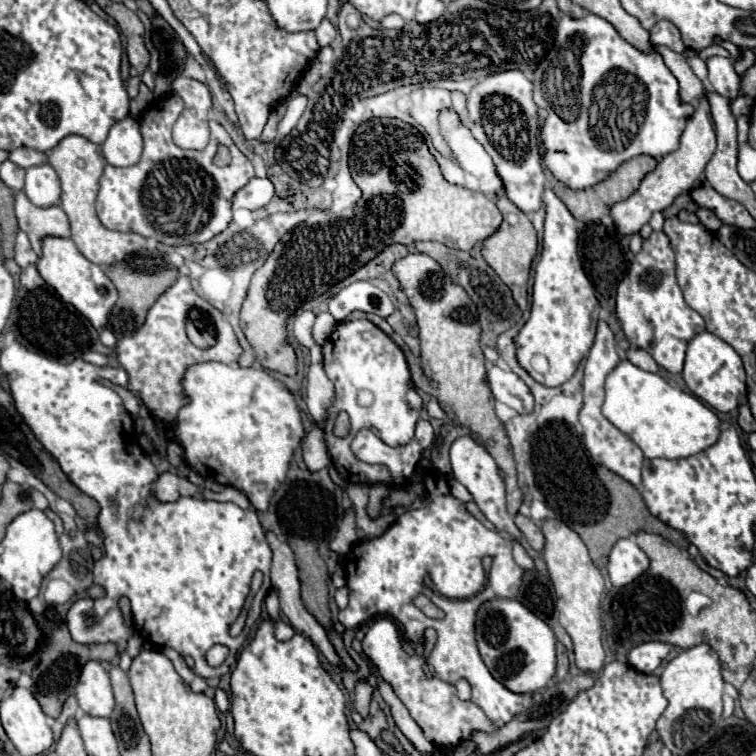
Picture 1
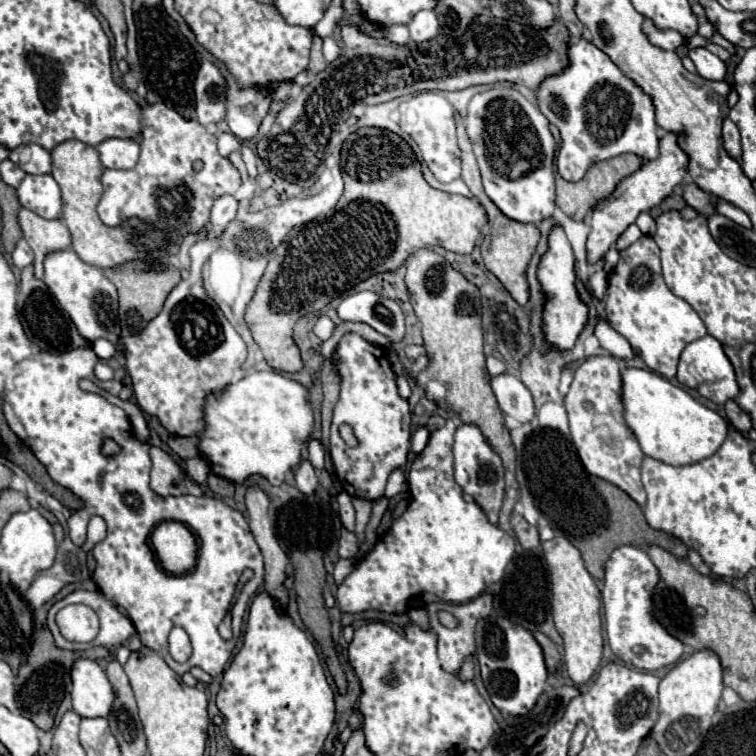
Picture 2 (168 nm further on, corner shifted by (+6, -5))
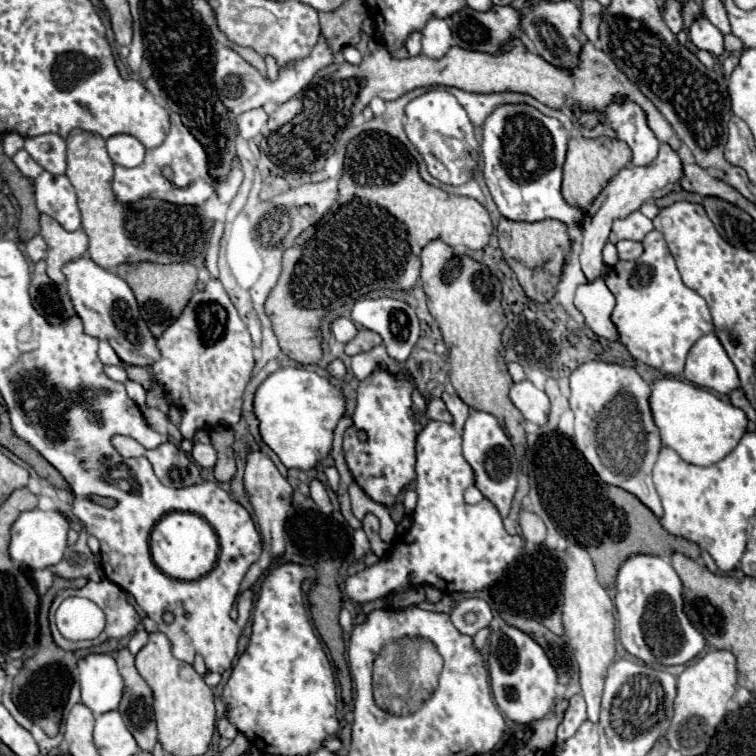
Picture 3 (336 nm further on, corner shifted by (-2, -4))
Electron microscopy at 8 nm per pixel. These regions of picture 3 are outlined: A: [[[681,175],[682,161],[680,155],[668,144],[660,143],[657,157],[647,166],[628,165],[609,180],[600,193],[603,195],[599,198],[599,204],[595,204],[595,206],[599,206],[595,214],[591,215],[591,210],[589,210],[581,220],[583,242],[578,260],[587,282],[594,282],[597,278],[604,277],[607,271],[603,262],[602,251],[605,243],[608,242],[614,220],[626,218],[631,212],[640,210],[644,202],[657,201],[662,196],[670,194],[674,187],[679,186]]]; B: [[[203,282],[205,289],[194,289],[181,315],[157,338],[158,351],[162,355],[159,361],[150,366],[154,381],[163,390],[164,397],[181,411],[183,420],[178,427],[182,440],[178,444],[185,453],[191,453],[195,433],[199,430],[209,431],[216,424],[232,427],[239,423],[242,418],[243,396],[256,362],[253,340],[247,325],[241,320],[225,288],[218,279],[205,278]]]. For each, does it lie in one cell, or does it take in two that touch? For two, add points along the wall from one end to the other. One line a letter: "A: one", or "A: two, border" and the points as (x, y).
A: one
B: one

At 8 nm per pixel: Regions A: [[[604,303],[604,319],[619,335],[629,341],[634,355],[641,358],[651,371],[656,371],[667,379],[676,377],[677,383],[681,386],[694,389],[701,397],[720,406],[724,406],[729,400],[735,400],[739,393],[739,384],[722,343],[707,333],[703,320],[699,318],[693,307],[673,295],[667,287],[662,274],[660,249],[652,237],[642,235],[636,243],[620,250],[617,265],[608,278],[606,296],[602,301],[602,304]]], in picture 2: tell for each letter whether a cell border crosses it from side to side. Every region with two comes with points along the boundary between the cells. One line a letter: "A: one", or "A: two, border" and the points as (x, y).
A: two, border (708, 334), (692, 340), (682, 350), (677, 362), (676, 376)

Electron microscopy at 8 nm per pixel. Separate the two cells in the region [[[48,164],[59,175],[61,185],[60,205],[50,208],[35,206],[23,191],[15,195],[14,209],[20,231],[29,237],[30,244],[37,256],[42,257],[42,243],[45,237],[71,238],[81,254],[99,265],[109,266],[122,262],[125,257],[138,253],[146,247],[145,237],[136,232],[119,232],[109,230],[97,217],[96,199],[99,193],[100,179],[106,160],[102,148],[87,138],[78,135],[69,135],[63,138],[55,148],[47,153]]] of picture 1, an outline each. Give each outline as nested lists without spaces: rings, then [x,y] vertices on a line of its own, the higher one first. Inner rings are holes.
[[[69,135],[63,138],[55,148],[52,148],[47,153],[47,157],[48,164],[59,175],[60,206],[69,218],[70,238],[87,260],[99,265],[99,267],[105,267],[122,262],[128,255],[138,253],[146,247],[147,240],[141,234],[109,230],[97,217],[96,199],[99,193],[101,175],[103,175],[103,169],[106,165],[100,145],[83,136]]]
[[[19,191],[15,195],[14,209],[20,231],[27,234],[39,258],[42,257],[45,237],[70,237],[69,218],[60,205],[39,208],[27,199],[23,191]]]

